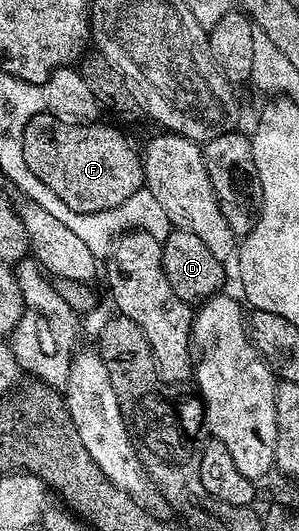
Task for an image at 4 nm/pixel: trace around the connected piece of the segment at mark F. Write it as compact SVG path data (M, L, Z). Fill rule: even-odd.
M49 111L37 112L26 123L22 131L22 162L25 171L34 180L44 182L49 190L60 198L60 202L76 212L106 211L120 206L126 198L131 198L144 188L142 157L139 149L130 145L130 140L113 123L90 124L94 122L71 122L60 116L52 116Z

